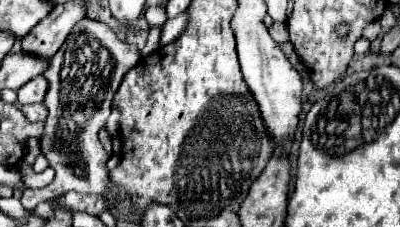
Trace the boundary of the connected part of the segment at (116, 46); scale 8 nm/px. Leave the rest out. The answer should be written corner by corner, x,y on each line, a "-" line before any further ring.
86,17
78,21
78,25
74,25
70,37
52,57
44,73
48,81
48,91
44,97
48,117
44,123
40,149
48,157
52,169
56,171
56,177
42,189
26,189
22,193
20,201
28,211
34,211
38,203
50,201
68,191
90,195
114,189
114,185
110,185
106,169
108,153
98,141
98,131
104,127
110,115
110,103
122,77
134,65
138,65
140,59
142,55
138,47
122,41
106,23

